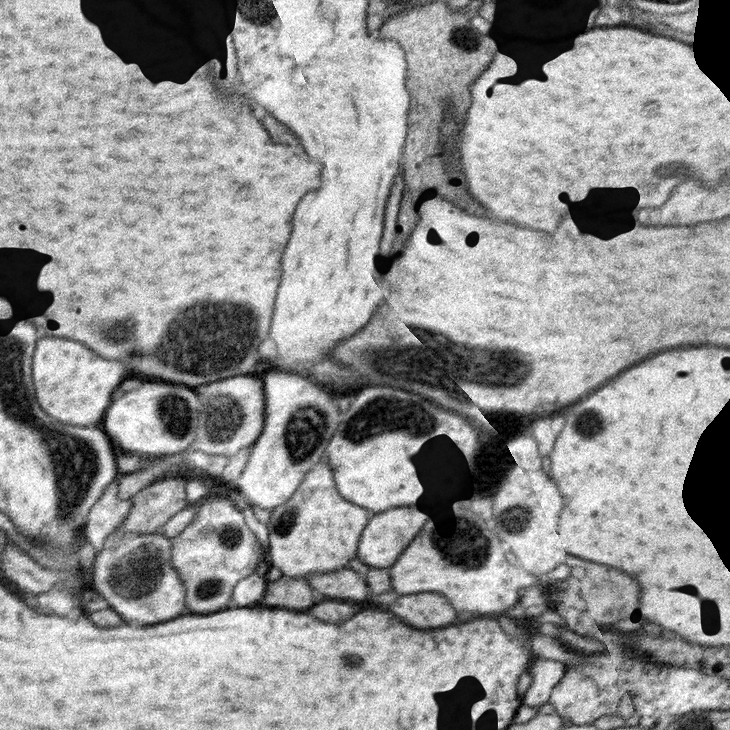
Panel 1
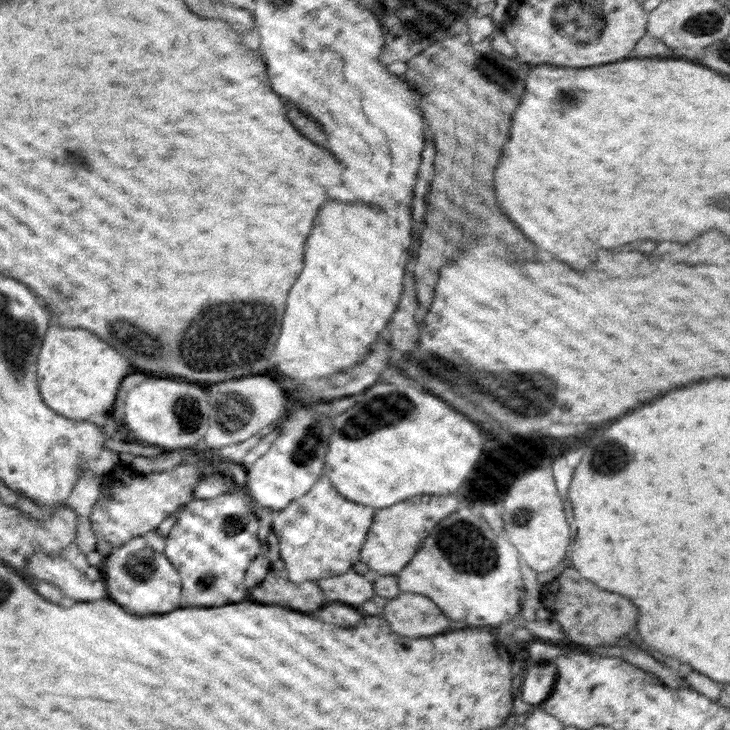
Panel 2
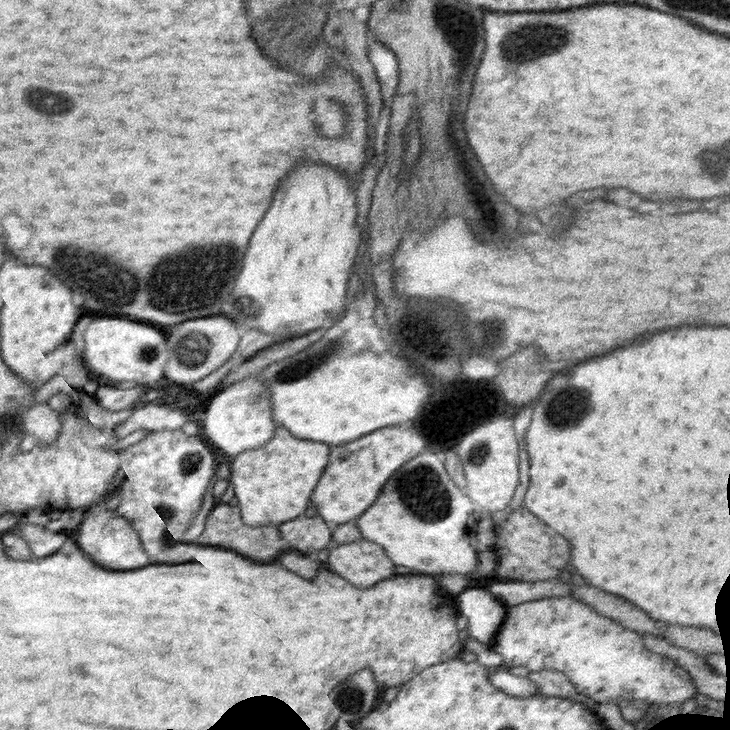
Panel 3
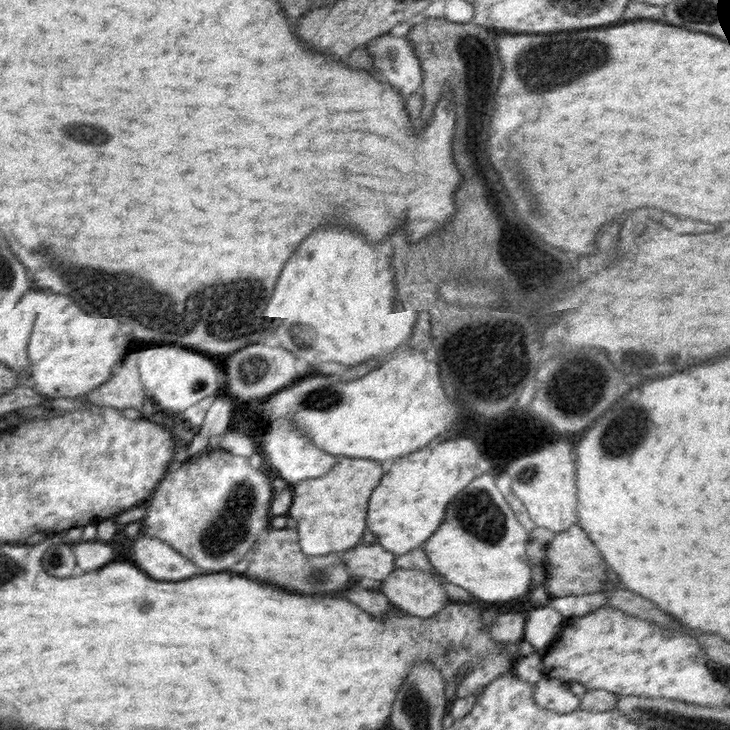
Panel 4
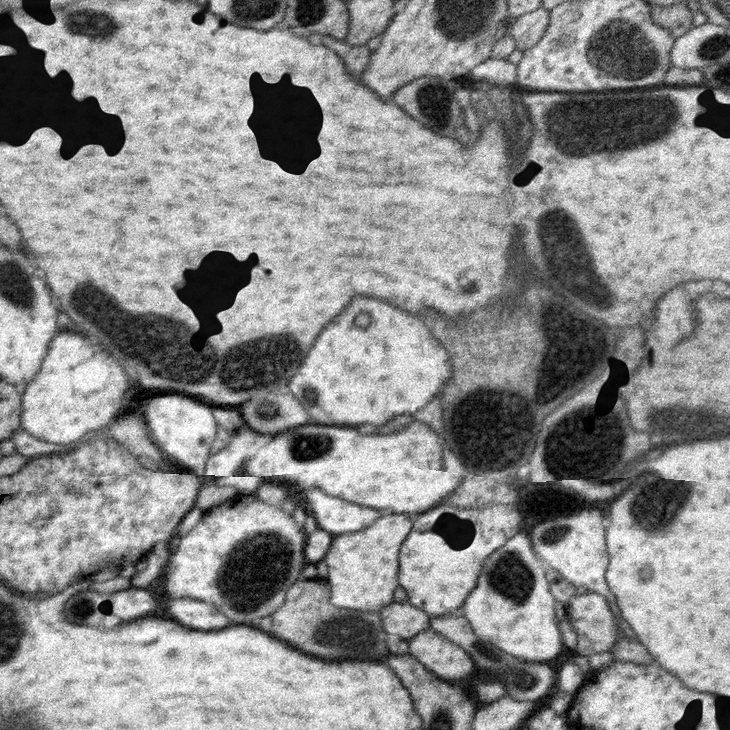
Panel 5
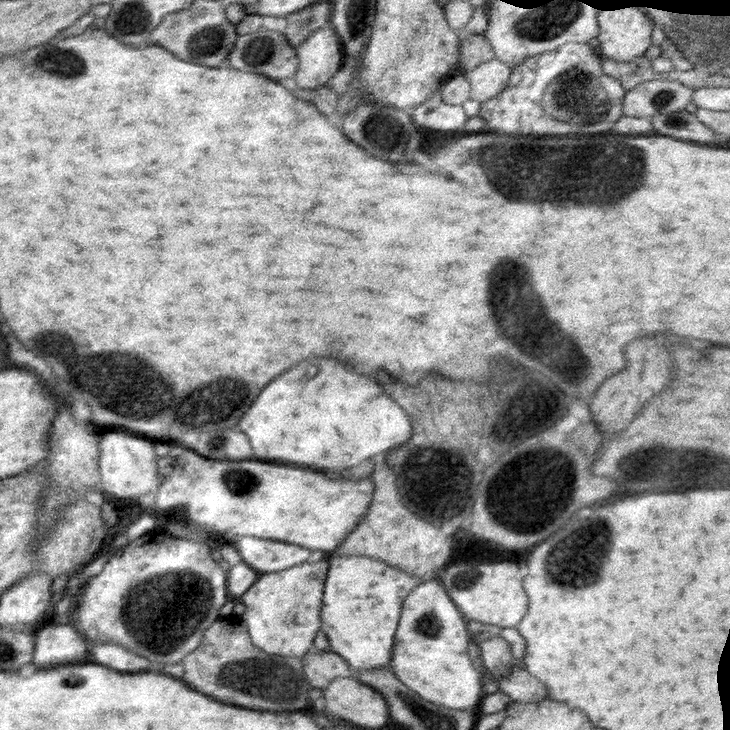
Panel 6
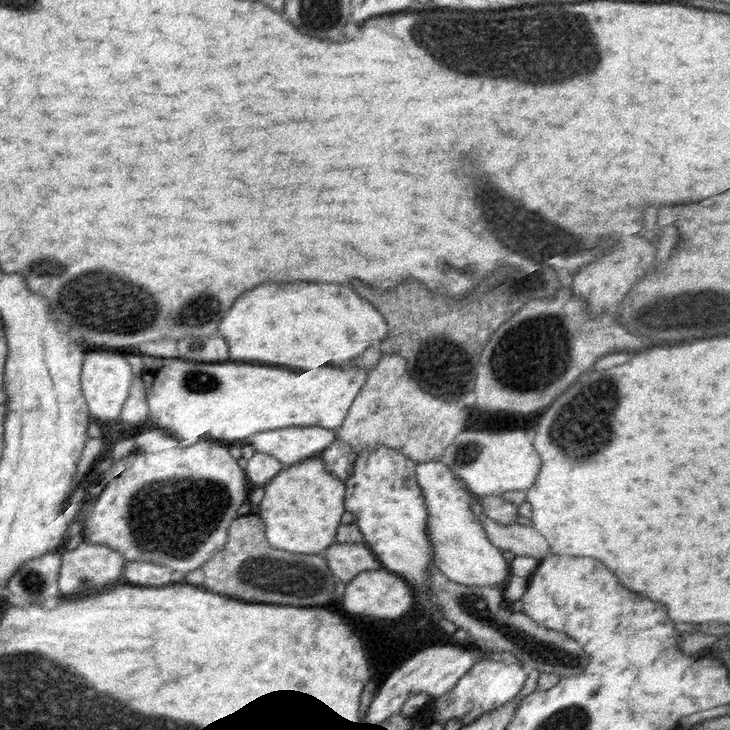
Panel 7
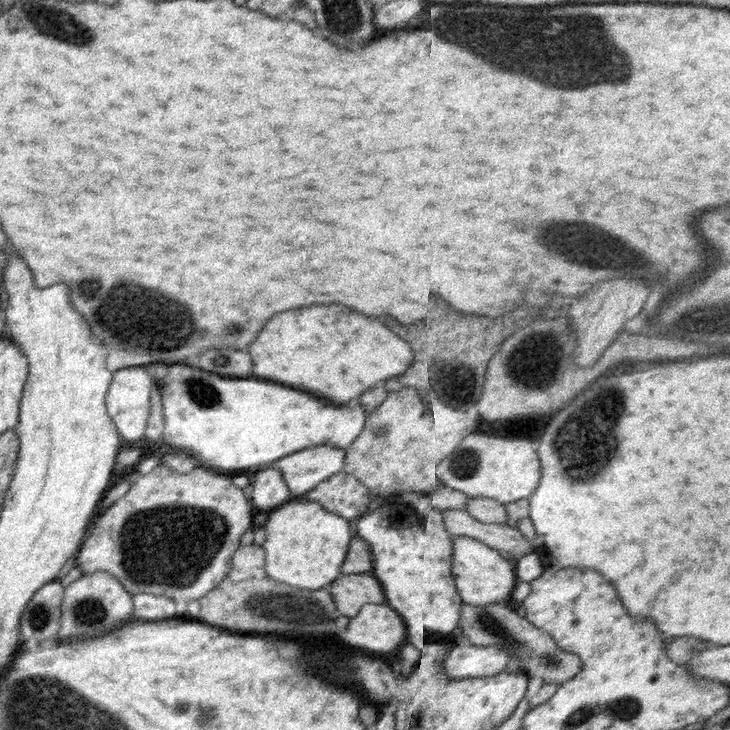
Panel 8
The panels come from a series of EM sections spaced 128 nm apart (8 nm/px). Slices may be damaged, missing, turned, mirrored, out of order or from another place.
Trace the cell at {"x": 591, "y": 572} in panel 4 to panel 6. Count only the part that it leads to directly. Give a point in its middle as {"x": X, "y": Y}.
{"x": 495, "y": 653}

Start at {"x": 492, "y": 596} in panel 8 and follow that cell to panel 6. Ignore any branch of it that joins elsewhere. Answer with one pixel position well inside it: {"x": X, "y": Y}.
{"x": 431, "y": 657}

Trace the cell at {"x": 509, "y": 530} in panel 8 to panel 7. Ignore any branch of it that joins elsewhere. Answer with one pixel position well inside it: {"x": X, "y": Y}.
{"x": 522, "y": 540}

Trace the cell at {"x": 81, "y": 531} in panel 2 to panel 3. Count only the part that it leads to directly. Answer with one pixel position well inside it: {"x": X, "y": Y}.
{"x": 43, "y": 421}

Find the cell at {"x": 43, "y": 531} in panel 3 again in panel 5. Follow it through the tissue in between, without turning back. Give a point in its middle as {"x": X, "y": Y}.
{"x": 135, "y": 604}

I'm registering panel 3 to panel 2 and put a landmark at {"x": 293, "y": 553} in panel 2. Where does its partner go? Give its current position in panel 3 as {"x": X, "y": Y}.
{"x": 246, "y": 492}

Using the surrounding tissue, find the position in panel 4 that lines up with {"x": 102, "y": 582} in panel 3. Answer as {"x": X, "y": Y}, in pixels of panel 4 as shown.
{"x": 146, "y": 590}

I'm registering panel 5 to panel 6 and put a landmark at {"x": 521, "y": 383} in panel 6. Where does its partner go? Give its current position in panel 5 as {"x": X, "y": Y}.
{"x": 573, "y": 340}

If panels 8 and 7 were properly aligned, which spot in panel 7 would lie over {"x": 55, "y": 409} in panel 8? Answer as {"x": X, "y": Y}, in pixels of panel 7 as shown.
{"x": 33, "y": 394}

